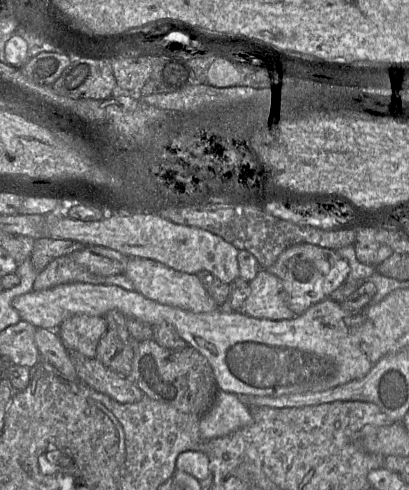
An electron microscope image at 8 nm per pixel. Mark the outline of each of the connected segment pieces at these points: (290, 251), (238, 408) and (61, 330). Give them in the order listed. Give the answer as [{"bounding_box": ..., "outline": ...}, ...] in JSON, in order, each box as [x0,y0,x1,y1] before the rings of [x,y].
[{"bounding_box":[263,243,350,316],"outline":[[[309,243],[288,247],[271,266],[263,269],[282,281],[286,304],[296,316],[303,314],[312,305],[329,298],[332,292],[346,282],[350,273],[348,262],[336,250]]]},{"bounding_box":[199,390,251,440],"outline":[[[219,390],[212,406],[200,417],[199,432],[209,440],[227,436],[251,422],[250,407],[236,394]]]},{"bounding_box":[56,314,108,358],"outline":[[[78,314],[64,320],[56,329],[68,352],[79,352],[94,358],[102,336],[107,332],[108,324],[104,316]]]}]

